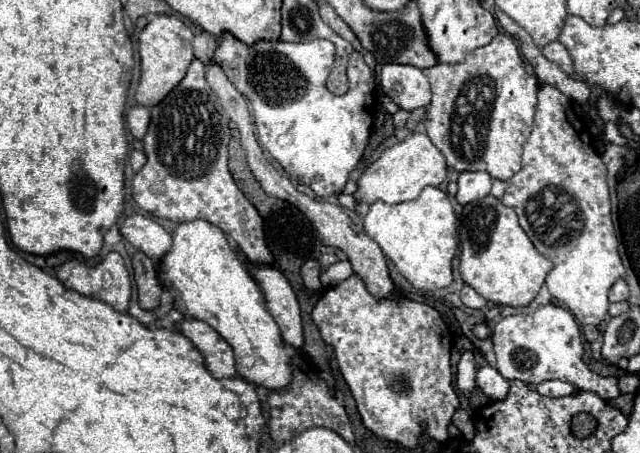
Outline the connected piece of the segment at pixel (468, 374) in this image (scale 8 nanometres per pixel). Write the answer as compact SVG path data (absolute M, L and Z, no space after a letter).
M465 351L457 363L457 387L459 391L475 389L475 359L469 351Z

